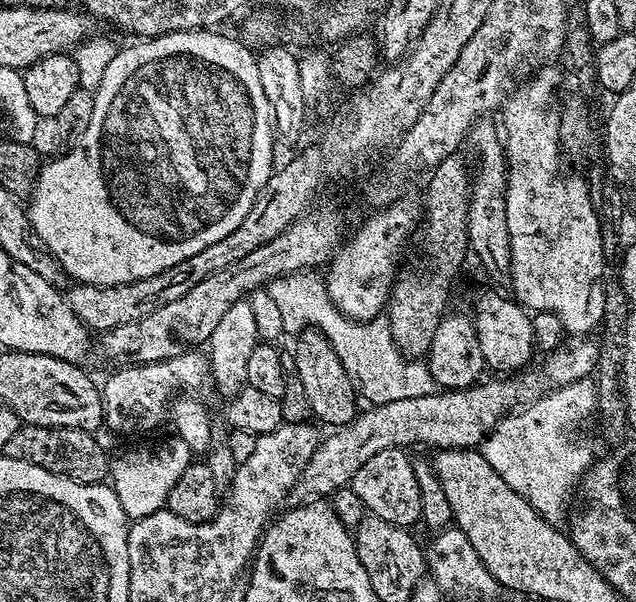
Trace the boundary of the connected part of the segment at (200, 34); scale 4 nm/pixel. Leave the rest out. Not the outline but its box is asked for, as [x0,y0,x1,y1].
[26,29,276,287]

